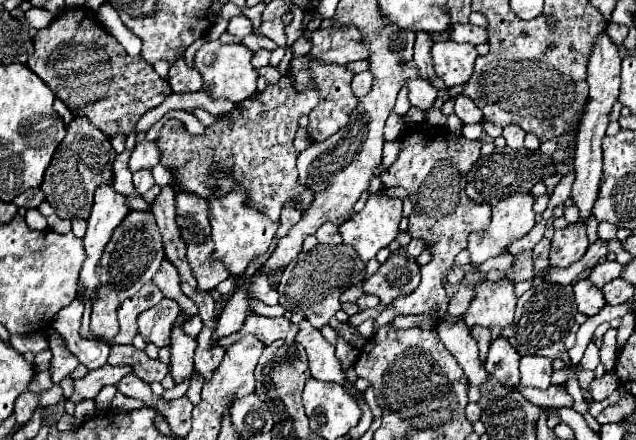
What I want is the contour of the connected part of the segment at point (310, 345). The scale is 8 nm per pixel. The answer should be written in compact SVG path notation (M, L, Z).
M307 319L299 323L299 333L295 341L299 341L305 347L309 355L309 369L315 379L333 381L339 385L347 381L345 373L341 371L341 363L335 357L335 347Z

